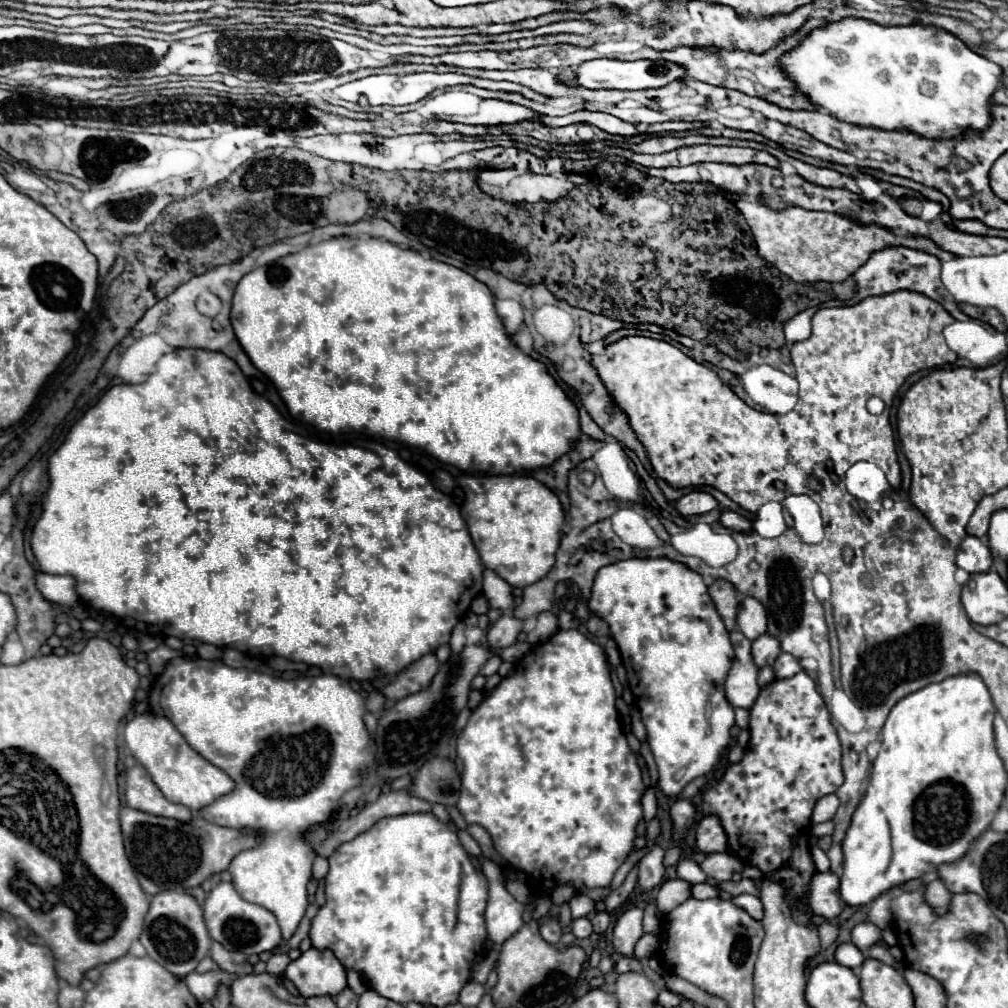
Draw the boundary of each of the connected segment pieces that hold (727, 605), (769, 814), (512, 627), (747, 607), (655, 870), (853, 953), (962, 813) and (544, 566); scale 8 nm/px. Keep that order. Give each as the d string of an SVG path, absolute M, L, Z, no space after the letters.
M715 580L709 586L709 596L721 620L725 622L725 628L731 632L735 628L735 614L737 614L737 604L739 604L735 588L725 580Z
M803 670L791 678L773 680L761 690L759 698L751 708L749 734L751 738L741 762L731 764L725 776L707 792L703 792L701 810L705 816L721 816L721 824L725 824L725 834L729 836L727 852L743 860L743 864L757 866L763 872L765 880L781 884L793 920L797 924L811 926L813 914L809 912L809 884L817 868L809 852L811 850L809 818L813 814L817 800L827 794L833 794L843 784L841 742L813 678Z
M503 614L487 632L487 644L491 650L501 650L513 646L517 642L517 634L523 628L523 620L513 618L511 614Z
M749 596L743 598L739 604L737 624L747 640L755 640L757 636L765 634L767 614L765 614L765 608L761 606L761 602L757 602L755 598L749 598Z
M655 844L651 848L651 852L641 858L641 862L639 862L639 886L643 892L649 892L655 886L661 886L663 874L665 874L663 854L665 854L665 850L659 844Z
M841 944L835 952L835 958L847 968L859 968L865 962L865 954L855 944Z
M961 674L961 676L951 676L945 678L943 682L937 684L929 684L909 696L905 696L903 700L899 700L893 710L889 712L889 718L883 726L883 742L881 742L881 750L877 754L877 758L873 760L873 770L871 770L871 778L869 778L869 786L865 790L865 796L861 798L861 804L857 806L857 812L853 812L853 820L849 824L849 832L845 834L843 840L843 876L841 876L841 898L851 904L851 906L865 906L869 902L873 902L875 898L879 898L883 892L891 890L893 886L901 886L909 880L921 878L925 872L937 872L937 868L941 864L951 864L953 860L961 860L961 856L965 856L965 852L969 852L969 844L989 828L997 808L1001 806L1003 800L1003 792L1007 786L1007 772L1005 766L993 746L993 716L995 716L995 706L991 702L991 696L987 692L987 686L983 684L983 680L977 674Z
M465 474L461 476L461 488L465 492L461 514L467 522L469 534L485 568L497 572L505 582L509 582L515 588L525 588L541 580L555 564L555 550L561 540L561 526L565 516L559 498L531 476L467 476Z

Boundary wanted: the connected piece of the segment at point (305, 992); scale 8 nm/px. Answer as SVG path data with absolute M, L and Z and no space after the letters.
M309 948L287 966L283 976L289 978L305 998L335 998L339 992L347 988L347 970L333 956L331 950Z

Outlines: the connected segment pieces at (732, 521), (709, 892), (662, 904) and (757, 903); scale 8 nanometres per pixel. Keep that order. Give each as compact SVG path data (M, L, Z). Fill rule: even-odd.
M725 510L725 512L721 514L721 524L723 524L725 528L729 528L729 530L745 532L745 534L753 530L751 520L747 520L745 516L741 516L741 514L737 514L737 512L731 512L731 510Z
M695 884L693 886L693 896L695 898L715 898L717 896L717 890L711 886L711 884Z
M667 880L661 888L659 888L659 896L657 896L657 908L667 914L669 910L673 910L675 906L683 904L687 898L691 898L691 884L685 880Z
M741 894L741 896L735 896L733 902L739 908L747 910L749 916L753 916L757 922L763 918L763 904L761 904L761 900L757 896L753 896L753 894Z

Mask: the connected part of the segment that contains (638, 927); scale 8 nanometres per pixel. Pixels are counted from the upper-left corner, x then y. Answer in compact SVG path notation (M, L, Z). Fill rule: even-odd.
M633 907L627 910L613 928L613 948L621 956L633 956L633 948L637 940L644 934L642 920L644 912L642 909Z

